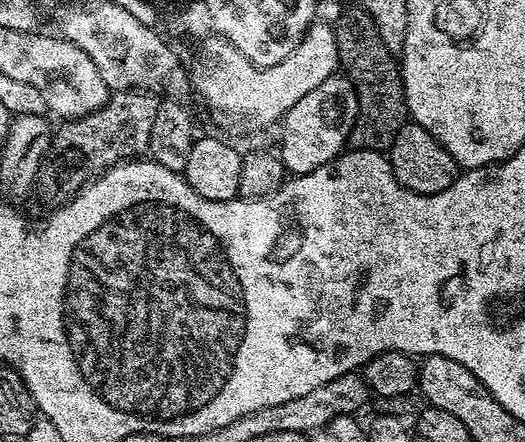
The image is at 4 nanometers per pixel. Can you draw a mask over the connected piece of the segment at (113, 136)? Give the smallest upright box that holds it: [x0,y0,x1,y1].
[37,90,160,206]

